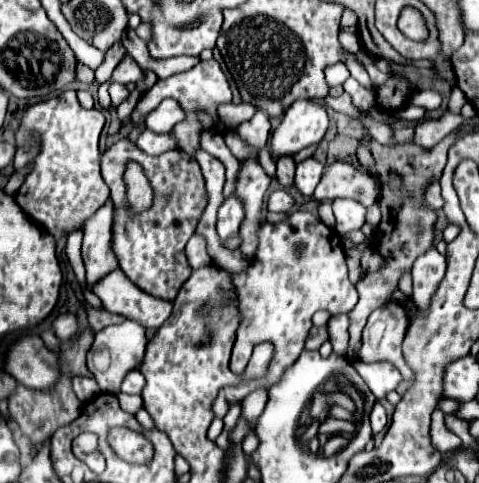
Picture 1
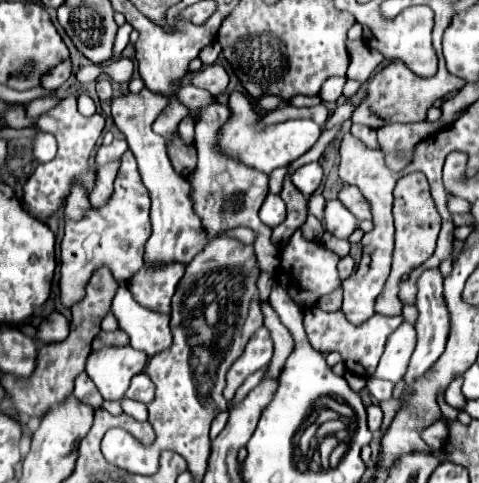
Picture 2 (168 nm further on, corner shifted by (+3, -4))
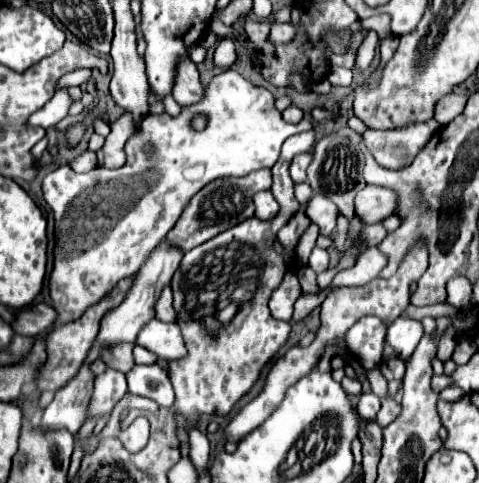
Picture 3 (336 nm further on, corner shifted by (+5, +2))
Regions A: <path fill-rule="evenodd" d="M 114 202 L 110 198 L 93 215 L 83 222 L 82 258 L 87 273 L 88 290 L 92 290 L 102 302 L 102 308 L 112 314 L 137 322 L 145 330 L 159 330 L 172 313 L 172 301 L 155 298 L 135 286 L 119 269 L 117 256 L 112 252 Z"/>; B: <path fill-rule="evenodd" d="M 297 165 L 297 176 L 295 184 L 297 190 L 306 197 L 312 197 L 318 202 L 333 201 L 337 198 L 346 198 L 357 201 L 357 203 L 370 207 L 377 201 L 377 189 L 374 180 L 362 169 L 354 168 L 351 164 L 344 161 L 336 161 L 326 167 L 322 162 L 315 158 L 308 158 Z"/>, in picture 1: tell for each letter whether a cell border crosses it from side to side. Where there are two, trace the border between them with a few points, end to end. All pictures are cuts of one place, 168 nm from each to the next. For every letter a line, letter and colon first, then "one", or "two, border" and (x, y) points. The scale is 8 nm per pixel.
A: two, border (118, 268), (105, 275), (92, 289)
B: two, border (325, 166), (318, 184), (312, 191), (312, 197)

